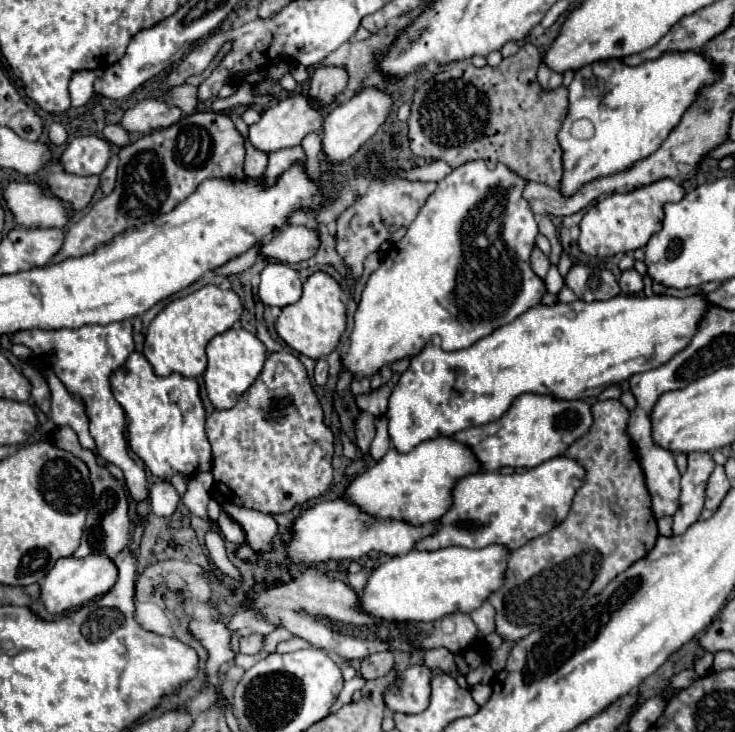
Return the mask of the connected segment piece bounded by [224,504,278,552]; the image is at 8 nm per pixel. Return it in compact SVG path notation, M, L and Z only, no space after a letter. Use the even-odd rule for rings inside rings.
M226 504L226 512L244 528L246 532L246 542L252 550L264 552L272 548L272 538L278 530L278 524L270 514L262 514L258 510L242 508L236 504Z

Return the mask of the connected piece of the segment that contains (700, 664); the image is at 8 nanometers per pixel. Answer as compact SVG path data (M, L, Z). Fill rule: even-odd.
M704 652L702 656L698 656L698 658L694 660L694 672L696 672L698 676L706 676L706 674L712 670L712 658L714 658L712 652Z

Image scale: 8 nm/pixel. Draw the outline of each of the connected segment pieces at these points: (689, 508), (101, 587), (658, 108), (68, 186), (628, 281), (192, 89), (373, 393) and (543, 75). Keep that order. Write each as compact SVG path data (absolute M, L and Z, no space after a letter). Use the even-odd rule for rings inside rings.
M692 452L688 454L688 470L682 476L682 494L680 494L680 508L674 514L672 536L684 534L698 518L704 508L704 490L708 484L708 476L714 470L714 462L706 452Z
M92 554L80 560L74 556L60 558L56 566L48 572L44 582L40 584L40 600L50 614L60 614L64 610L82 606L98 596L104 596L116 584L116 578L118 578L118 570L106 554Z
M672 52L640 66L626 66L622 60L606 60L580 68L568 86L568 116L558 132L564 164L560 194L572 196L572 192L578 192L596 178L624 172L632 168L632 164L648 158L680 122L698 90L716 82L716 78L718 72L712 70L712 64L700 52ZM578 118L588 118L594 124L596 132L590 140L570 136L570 124Z
M54 172L46 178L48 188L62 202L70 204L74 210L82 210L90 204L96 188L98 176L76 176L68 172Z
M632 268L632 270L624 270L622 278L620 278L620 288L622 294L640 294L642 292L642 276Z
M184 84L184 86L178 86L178 88L166 90L166 92L162 92L162 98L166 102L172 102L174 106L178 106L186 116L192 114L196 110L196 106L198 106L196 86L190 86L190 84Z
M382 384L380 388L370 390L368 394L360 394L356 398L356 404L362 410L374 414L374 416L382 416L386 412L386 408L388 408L388 396L390 396L390 386Z
M540 62L540 68L538 68L538 82L544 90L554 90L558 86L562 86L562 74L560 72L554 72L552 68L548 68L544 62Z

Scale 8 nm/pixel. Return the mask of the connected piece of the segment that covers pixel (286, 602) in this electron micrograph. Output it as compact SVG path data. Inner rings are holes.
M314 568L304 570L296 580L288 584L280 584L272 590L256 588L252 608L266 612L272 624L284 626L294 636L308 640L314 648L336 652L346 660L360 660L382 650L416 652L416 650L432 650L440 646L448 650L464 650L474 640L484 638L468 614L452 614L430 624L424 622L400 624L400 622L386 622L382 618L376 618L360 608L358 594L348 584L340 580L330 580Z

